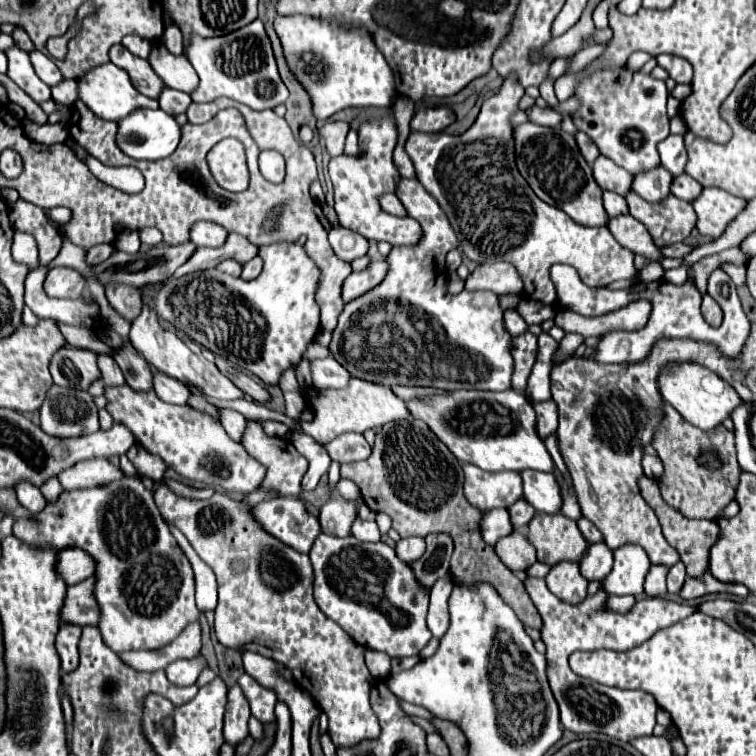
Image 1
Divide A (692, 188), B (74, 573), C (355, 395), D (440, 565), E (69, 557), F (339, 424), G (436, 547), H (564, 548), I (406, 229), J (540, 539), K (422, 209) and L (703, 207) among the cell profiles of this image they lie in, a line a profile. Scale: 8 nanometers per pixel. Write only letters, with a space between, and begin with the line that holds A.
A
B E
C F
D G
H J
I
K
L

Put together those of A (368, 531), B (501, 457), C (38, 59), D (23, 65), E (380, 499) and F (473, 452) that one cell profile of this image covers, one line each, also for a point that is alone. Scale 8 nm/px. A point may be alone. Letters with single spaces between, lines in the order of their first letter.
A
B F
C
D
E

